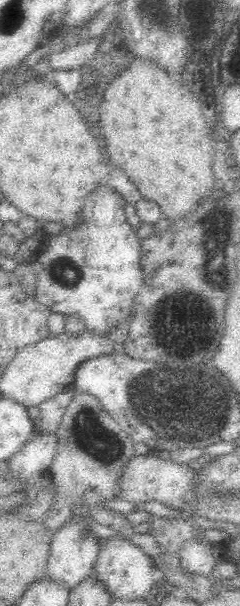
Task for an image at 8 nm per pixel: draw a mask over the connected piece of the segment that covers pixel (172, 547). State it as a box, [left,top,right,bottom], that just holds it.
[150,517,193,551]

